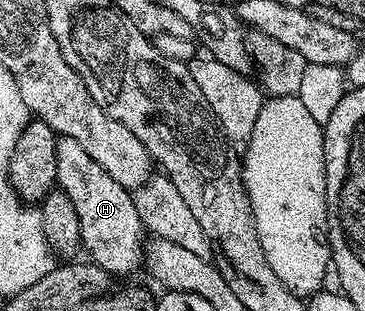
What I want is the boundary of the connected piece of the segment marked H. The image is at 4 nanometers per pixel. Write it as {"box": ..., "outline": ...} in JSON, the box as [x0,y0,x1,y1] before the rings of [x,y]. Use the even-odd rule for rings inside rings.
{"box":[56,136,144,278],"outline":[[[59,136],[56,142],[56,178],[57,187],[68,194],[72,206],[76,206],[85,255],[114,278],[126,276],[138,267],[141,269],[144,264],[144,229],[128,189],[110,177],[104,166],[99,166],[84,151],[80,142],[67,136]]]}

